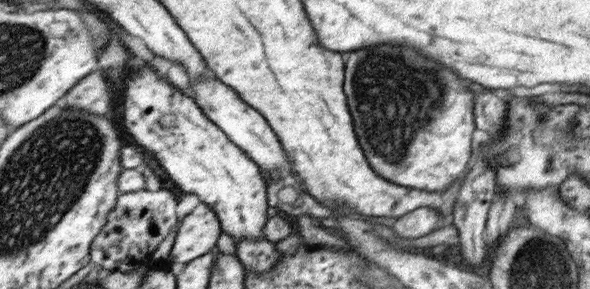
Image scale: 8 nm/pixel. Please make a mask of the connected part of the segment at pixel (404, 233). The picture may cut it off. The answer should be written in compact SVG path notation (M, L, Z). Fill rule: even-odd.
M415 209L415 213L407 213L407 217L399 217L391 229L399 239L415 239L423 237L445 223L445 217L437 215L433 209Z

